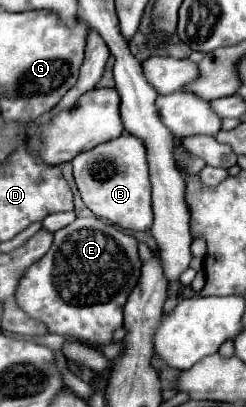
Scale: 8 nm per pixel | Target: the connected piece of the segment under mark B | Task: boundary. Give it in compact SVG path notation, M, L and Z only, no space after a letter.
M119 136L79 154L73 160L73 174L85 206L99 218L107 218L125 230L149 230L153 226L147 148L141 138Z

